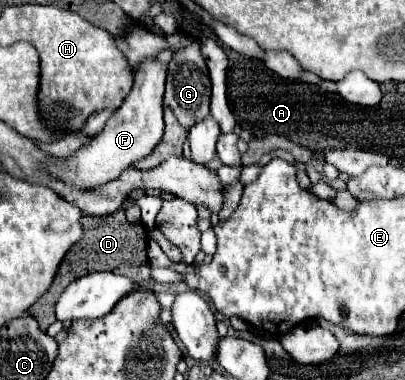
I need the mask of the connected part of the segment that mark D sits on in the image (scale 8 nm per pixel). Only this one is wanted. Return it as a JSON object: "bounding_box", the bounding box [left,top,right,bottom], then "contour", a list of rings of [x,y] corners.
{"bounding_box":[28,210,148,330],"contour":[[[124,210],[116,212],[112,216],[104,216],[104,218],[94,218],[94,216],[82,216],[82,238],[66,252],[52,286],[48,288],[48,292],[28,308],[28,314],[32,318],[38,320],[40,330],[46,330],[54,320],[54,304],[60,298],[60,292],[76,278],[86,276],[90,272],[110,272],[116,270],[122,264],[130,264],[130,266],[142,266],[148,262],[146,256],[146,248],[148,248],[148,230],[144,224],[132,224],[126,220]]]}

